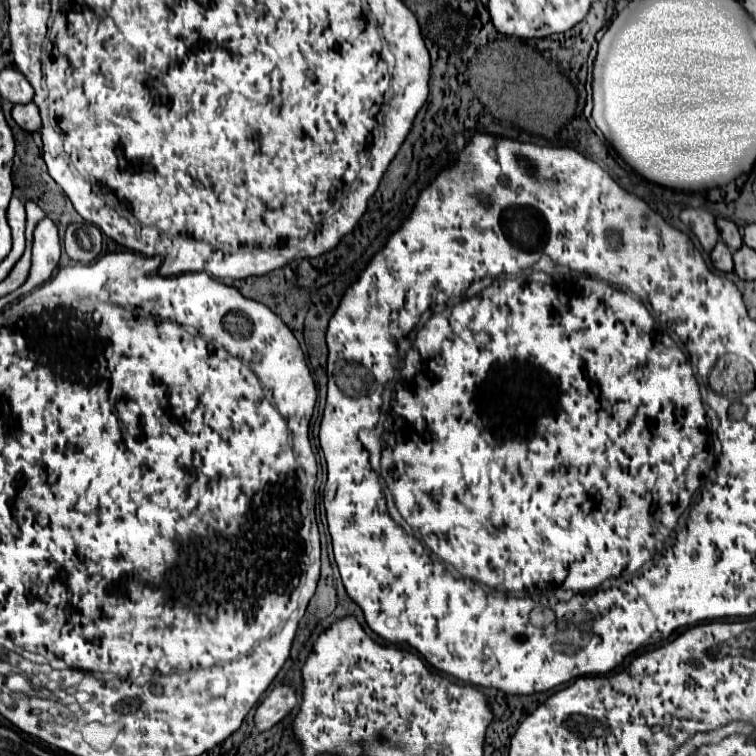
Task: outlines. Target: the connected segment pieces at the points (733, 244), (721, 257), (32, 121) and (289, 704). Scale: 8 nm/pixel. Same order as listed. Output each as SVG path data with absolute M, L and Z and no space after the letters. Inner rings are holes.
M717 218L717 228L719 228L719 232L721 232L721 240L723 240L729 248L733 248L733 250L741 248L743 240L741 240L741 234L739 234L735 222L731 222L731 220L727 220L727 218Z
M719 240L711 252L711 260L713 260L713 266L721 272L731 272L733 270L733 258L731 258L731 252L729 248Z
M33 102L29 104L15 104L13 106L13 120L23 128L23 130L39 130L41 128L41 118L39 118L39 110Z
M277 684L255 712L257 730L261 732L269 730L273 724L283 720L295 704L297 704L295 688L291 684Z

